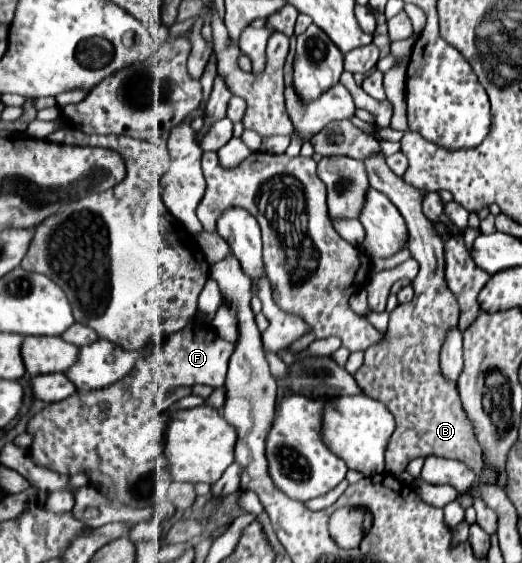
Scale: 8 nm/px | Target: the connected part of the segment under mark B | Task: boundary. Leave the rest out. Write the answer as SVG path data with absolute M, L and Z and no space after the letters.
M381 151L363 159L363 165L367 167L371 187L385 193L403 215L409 229L407 247L421 267L417 277L413 279L415 299L411 303L397 305L391 311L385 339L365 351L365 361L355 373L359 387L371 399L385 403L397 423L395 433L391 435L387 445L385 471L389 475L399 477L405 471L407 463L415 457L437 455L465 463L471 471L475 471L481 483L493 485L495 471L487 471L483 449L475 439L475 427L471 427L471 421L463 411L457 385L447 383L439 367L439 351L445 333L455 327L459 319L459 305L455 303L455 295L447 291L447 283L443 279L443 241L435 233L431 221L421 211L421 201L427 191L419 191L407 185L401 177L397 177L385 163L385 155Z

